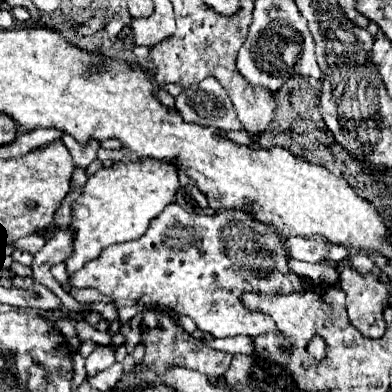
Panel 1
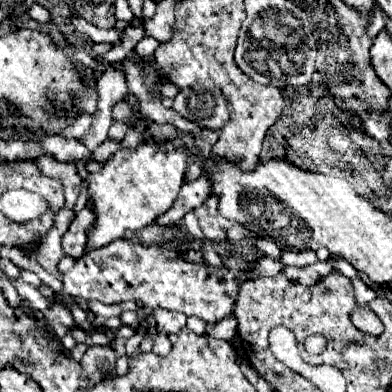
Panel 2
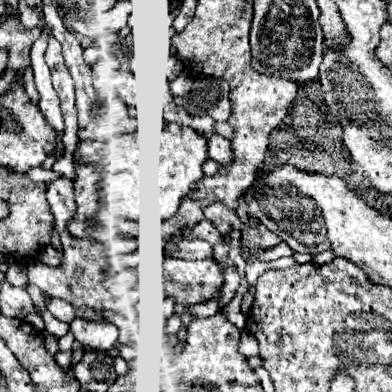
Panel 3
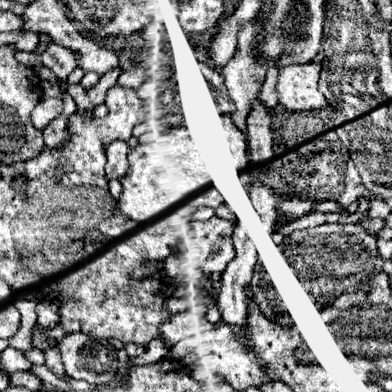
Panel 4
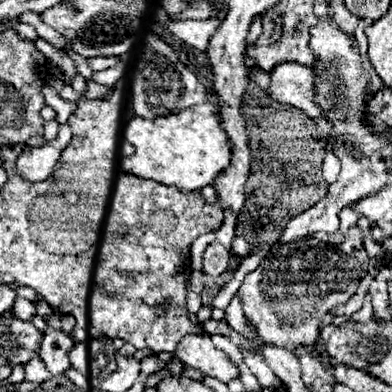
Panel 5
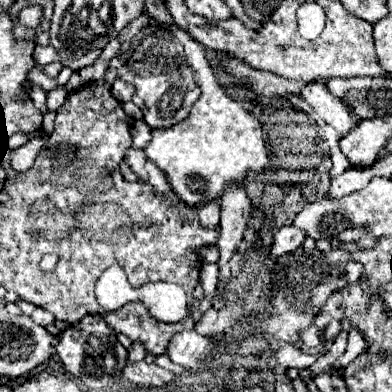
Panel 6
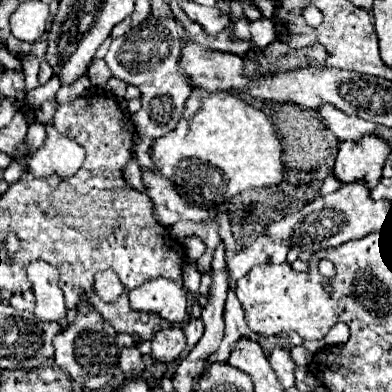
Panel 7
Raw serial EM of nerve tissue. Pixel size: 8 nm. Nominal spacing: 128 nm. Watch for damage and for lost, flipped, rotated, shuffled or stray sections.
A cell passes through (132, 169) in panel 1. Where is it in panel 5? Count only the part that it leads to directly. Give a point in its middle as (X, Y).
(185, 151)

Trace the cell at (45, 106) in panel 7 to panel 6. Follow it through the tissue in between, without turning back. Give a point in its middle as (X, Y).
(56, 99)

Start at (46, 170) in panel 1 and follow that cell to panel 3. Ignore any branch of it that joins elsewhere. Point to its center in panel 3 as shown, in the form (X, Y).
(17, 240)

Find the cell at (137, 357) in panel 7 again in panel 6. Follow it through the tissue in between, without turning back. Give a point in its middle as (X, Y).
(142, 374)

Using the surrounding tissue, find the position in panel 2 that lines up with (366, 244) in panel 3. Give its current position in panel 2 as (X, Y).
(361, 249)

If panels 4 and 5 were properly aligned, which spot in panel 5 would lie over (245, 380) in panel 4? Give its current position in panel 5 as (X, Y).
(256, 385)

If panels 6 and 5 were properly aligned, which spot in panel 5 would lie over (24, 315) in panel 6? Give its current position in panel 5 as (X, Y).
(34, 317)

